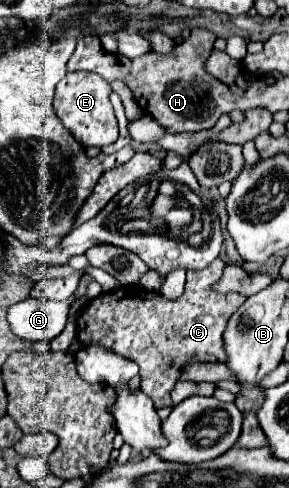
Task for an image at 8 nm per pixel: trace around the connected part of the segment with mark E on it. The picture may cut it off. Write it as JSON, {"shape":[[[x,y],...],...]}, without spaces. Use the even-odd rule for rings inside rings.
{"shape":[[[76,71],[68,73],[56,87],[56,97],[54,97],[54,109],[56,115],[60,117],[62,125],[74,135],[78,143],[84,147],[104,147],[116,141],[118,137],[118,121],[114,117],[114,109],[110,105],[110,93],[112,87],[108,81],[102,77],[96,77],[92,71]]]}

